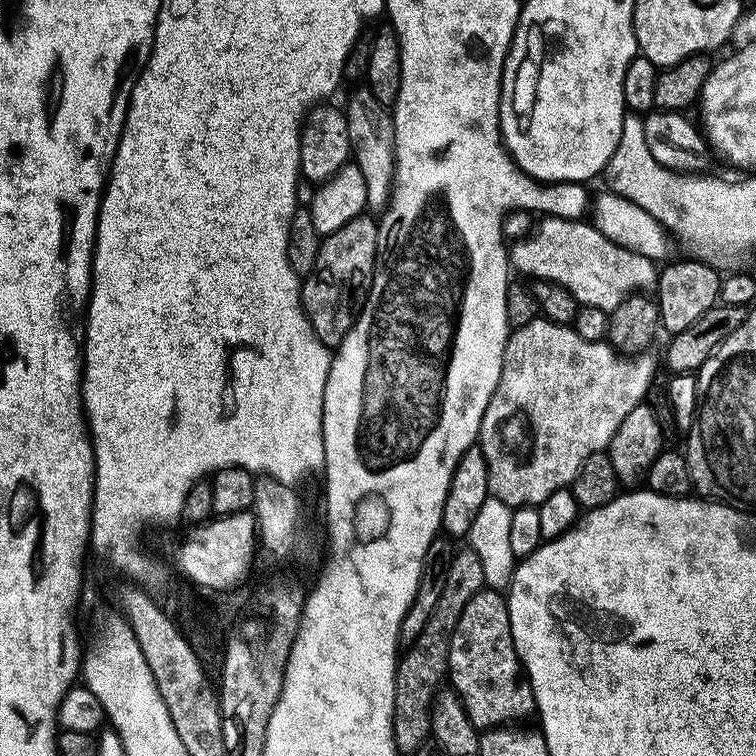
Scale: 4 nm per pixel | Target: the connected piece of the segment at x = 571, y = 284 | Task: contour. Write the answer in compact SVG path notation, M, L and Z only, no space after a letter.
M545 217L539 222L540 224L531 239L524 238L515 247L511 247L511 267L526 276L554 283L551 285L562 289L567 295L572 294L579 301L577 303L581 307L596 307L604 312L617 309L627 297L623 289L632 286L628 279L629 252L606 238L591 223L552 217Z

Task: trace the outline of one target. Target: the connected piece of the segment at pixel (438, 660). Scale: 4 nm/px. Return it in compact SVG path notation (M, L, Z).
M471 550L457 551L454 562L450 566L450 575L446 578L446 591L434 610L434 618L422 630L422 634L403 653L396 669L396 747L401 753L419 753L432 736L432 711L437 701L440 683L445 683L448 676L448 655L454 634L458 630L458 622L462 622L462 614L466 614L466 606L474 602L479 592L485 591L486 573L482 570L482 562L476 552Z

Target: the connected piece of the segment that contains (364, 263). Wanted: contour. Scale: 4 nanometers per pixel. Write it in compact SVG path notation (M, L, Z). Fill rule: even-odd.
M371 215L354 218L342 226L338 234L323 237L311 275L303 281L302 299L304 312L312 324L314 334L330 349L337 349L356 325L356 318L362 311L372 278L376 274L382 241L379 223Z

